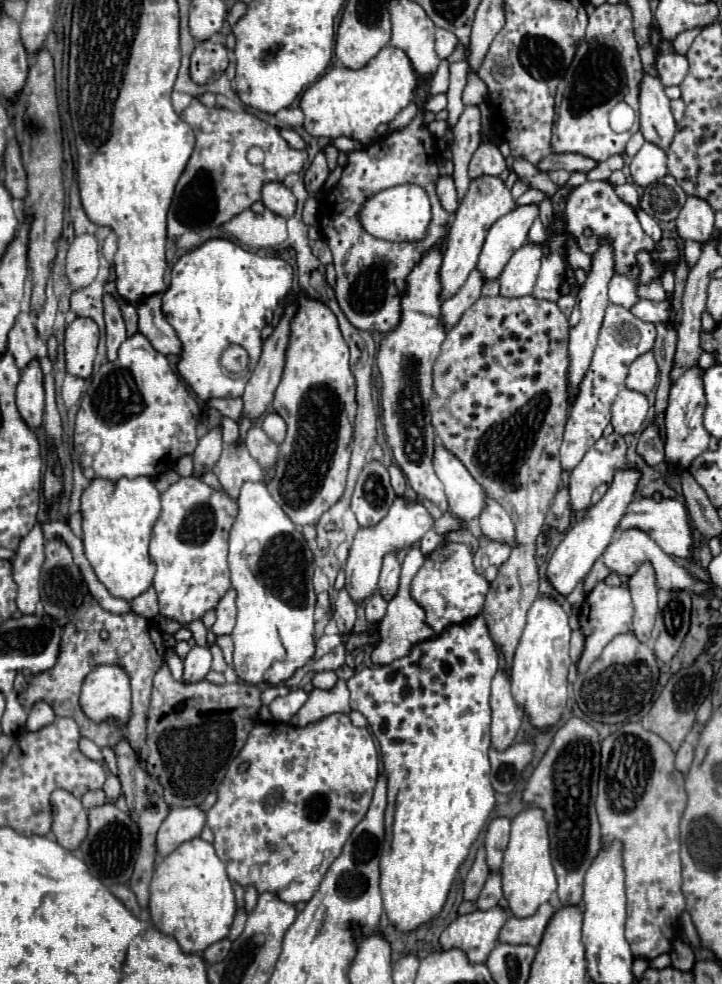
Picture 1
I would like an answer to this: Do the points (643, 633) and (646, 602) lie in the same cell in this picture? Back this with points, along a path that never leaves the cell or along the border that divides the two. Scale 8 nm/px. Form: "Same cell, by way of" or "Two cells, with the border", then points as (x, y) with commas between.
Same cell, by way of (645, 617)

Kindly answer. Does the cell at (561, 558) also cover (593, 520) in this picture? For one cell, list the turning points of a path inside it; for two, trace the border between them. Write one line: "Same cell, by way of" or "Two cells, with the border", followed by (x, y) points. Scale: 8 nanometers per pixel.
Same cell, by way of (583, 542)

